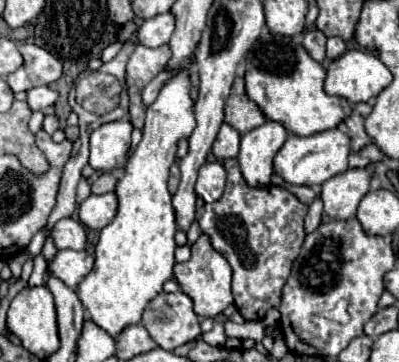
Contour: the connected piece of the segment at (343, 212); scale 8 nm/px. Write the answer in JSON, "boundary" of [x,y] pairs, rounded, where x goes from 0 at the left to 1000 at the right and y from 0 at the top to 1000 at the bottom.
{"boundary":[[[870,467],[810,506],[805,555],[810,588],[830,605],[880,605],[890,599],[900,555],[925,528],[930,478],[920,467]]]}

